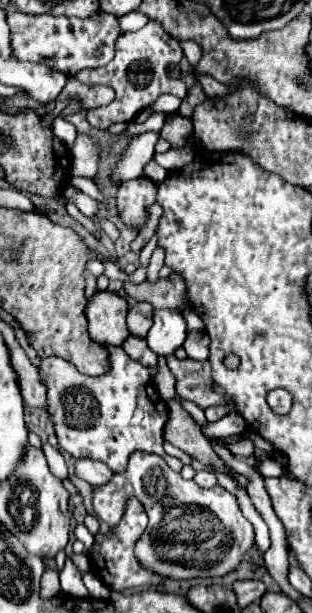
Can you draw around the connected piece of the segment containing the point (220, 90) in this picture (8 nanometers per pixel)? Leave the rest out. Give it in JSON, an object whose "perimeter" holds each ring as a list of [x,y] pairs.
{"perimeter":[[[196,76],[196,80],[202,84],[206,96],[224,96],[228,92],[228,88],[220,82],[216,82],[212,76]]]}

